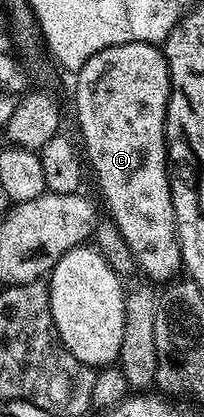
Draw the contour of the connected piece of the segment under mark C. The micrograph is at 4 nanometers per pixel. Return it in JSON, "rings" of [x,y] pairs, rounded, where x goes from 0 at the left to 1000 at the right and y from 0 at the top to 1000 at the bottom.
{"rings":[[[618,101],[598,110],[539,110],[520,120],[480,120],[480,129],[446,134],[417,153],[392,163],[387,173],[368,175],[363,192],[373,192],[373,297],[392,305],[392,326],[387,333],[402,338],[402,365],[422,376],[426,400],[441,405],[446,420],[451,412],[471,420],[471,441],[490,448],[490,460],[510,468],[510,489],[505,496],[520,501],[529,496],[529,508],[539,516],[544,535],[564,537],[569,549],[598,561],[598,571],[618,571],[618,590],[637,590],[647,602],[647,621],[657,626],[662,640],[672,645],[691,643],[701,659],[721,664],[730,674],[770,676],[824,676],[848,669],[887,650],[892,635],[882,628],[882,580],[863,573],[863,516],[853,513],[853,484],[843,482],[843,458],[824,444],[824,350],[804,341],[804,285],[814,283],[814,264],[824,261],[824,228],[843,221],[843,199],[833,197],[833,168],[824,165],[824,144],[809,139],[799,122],[760,106],[721,106],[716,101]]]}

